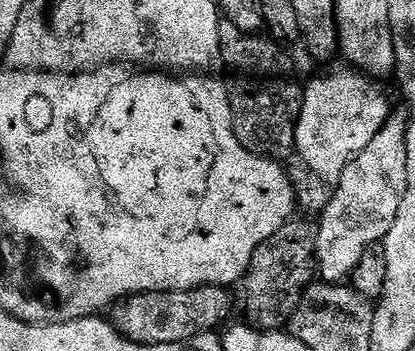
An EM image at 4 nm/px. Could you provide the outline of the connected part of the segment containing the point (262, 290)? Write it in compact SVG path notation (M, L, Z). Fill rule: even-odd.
M292 221L281 225L269 241L261 241L253 253L253 261L249 261L249 269L241 280L243 287L243 303L247 306L246 322L250 326L258 327L261 331L277 331L286 328L291 321L291 314L295 311L295 306L301 301L303 290L312 283L317 275L317 260L315 258L315 236L316 228L307 223Z

